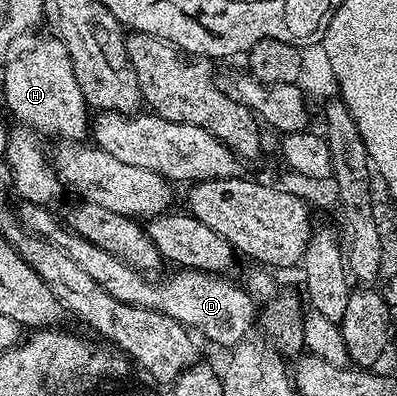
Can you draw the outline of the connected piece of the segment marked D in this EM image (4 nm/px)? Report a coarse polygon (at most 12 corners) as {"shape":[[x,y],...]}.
{"shape":[[22,201],[20,223],[58,245],[118,301],[169,314],[228,348],[256,323],[228,277],[155,281]]}

